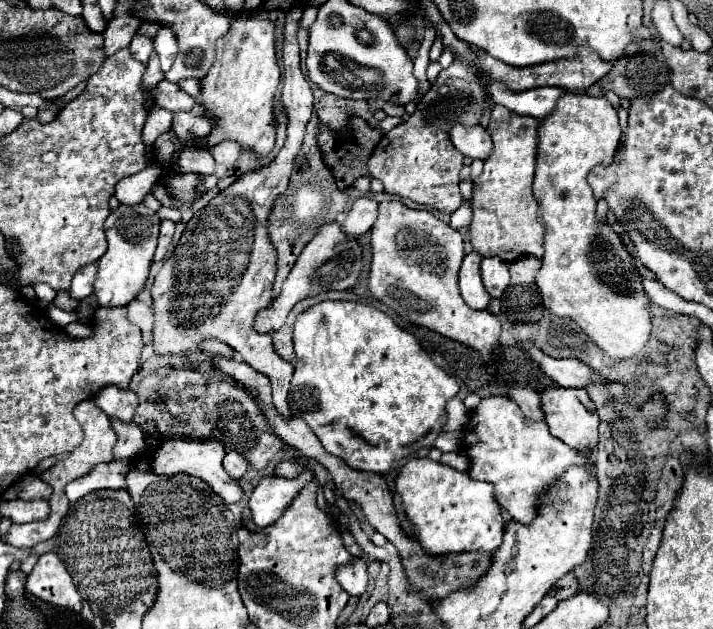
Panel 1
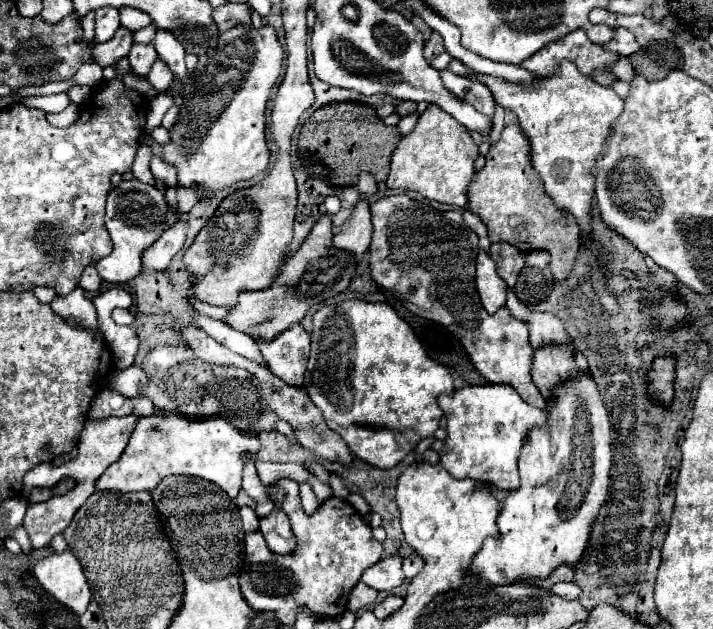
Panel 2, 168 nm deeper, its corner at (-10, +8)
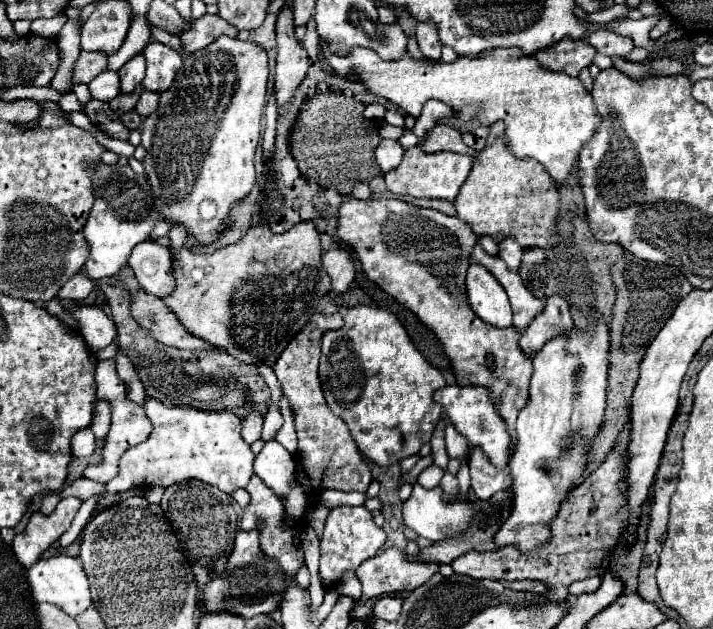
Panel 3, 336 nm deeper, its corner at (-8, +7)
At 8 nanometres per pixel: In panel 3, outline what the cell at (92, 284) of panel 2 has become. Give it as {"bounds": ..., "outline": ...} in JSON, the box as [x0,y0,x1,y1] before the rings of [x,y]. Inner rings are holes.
{"bounds":[56,273,94,301],"outline":[[[76,273],[74,277],[70,277],[66,281],[66,285],[56,293],[56,299],[70,299],[70,301],[82,301],[88,297],[88,293],[94,289],[94,283],[82,275],[82,273]]]}

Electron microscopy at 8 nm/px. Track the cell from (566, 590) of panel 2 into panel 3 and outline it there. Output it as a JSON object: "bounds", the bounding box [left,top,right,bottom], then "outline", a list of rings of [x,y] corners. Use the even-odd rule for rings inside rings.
{"bounds":[574,575,602,597],"outline":[[[594,575],[594,577],[588,577],[588,579],[582,579],[582,581],[576,581],[574,583],[574,597],[582,595],[582,593],[594,593],[602,583],[602,575]]]}

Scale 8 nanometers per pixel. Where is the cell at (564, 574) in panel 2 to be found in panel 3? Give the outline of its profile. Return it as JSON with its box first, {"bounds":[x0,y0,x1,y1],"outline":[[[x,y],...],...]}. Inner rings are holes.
{"bounds":[504,581,546,595],"outline":[[[514,581],[514,583],[504,583],[506,587],[514,589],[514,591],[528,591],[528,593],[538,593],[542,595],[546,591],[546,585],[542,585],[540,581]]]}

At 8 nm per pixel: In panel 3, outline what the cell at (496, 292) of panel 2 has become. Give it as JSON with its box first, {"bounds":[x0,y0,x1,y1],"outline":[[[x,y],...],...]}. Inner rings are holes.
{"bounds":[466,265,514,327],"outline":[[[470,265],[466,273],[466,297],[472,311],[496,327],[514,327],[506,291],[482,265]]]}

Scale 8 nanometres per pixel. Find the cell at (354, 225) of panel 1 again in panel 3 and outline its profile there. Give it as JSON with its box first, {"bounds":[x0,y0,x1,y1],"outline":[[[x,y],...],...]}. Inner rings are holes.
{"bounds":[322,249,354,295],"outline":[[[330,249],[322,257],[322,265],[332,281],[330,293],[334,293],[334,295],[344,293],[354,279],[354,261],[352,261],[350,253],[346,249]]]}

